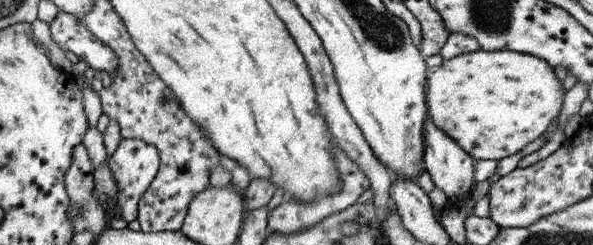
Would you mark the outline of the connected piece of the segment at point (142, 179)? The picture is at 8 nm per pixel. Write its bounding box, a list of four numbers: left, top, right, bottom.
[107,138,160,223]

